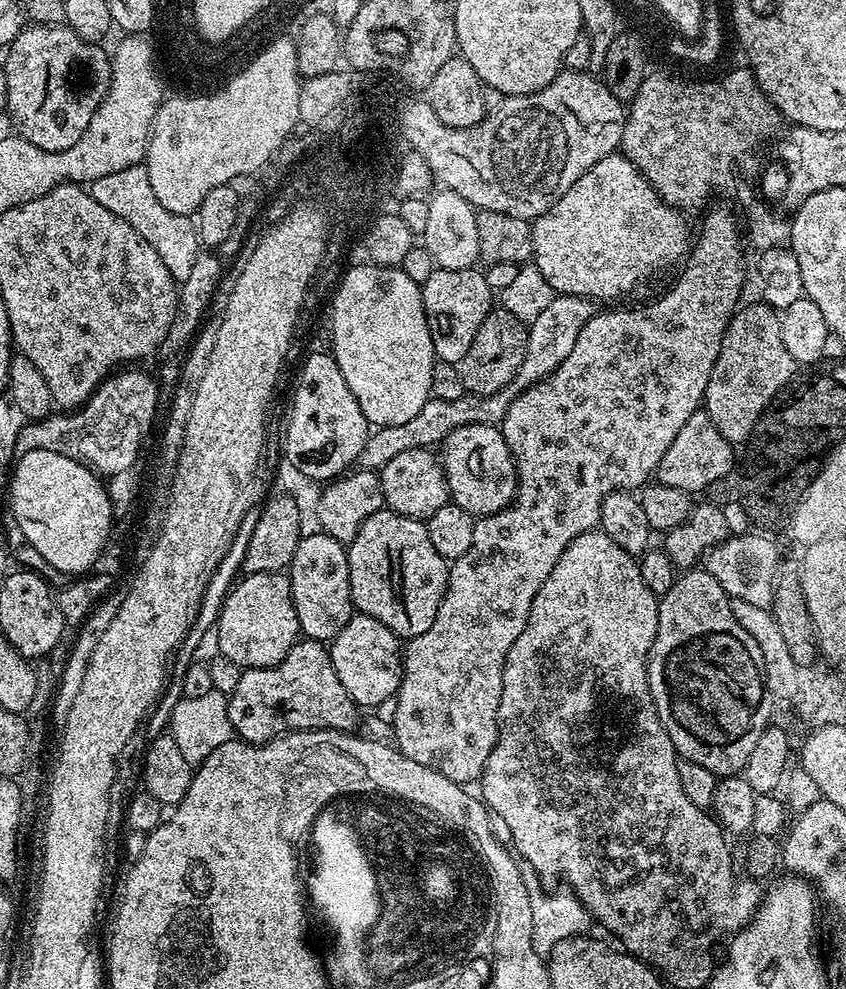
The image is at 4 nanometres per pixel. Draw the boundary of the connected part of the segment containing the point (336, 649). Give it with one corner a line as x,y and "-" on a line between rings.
352,615
336,639
331,641
330,651
338,682
346,686
346,694
350,694
350,698
361,709
375,710
378,702
386,702
386,698
400,691
402,644
389,628
378,622
378,618

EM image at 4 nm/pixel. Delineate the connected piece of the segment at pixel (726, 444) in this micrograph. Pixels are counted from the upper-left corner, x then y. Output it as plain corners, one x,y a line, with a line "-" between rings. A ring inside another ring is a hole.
701,410
690,414
690,418
686,418
686,426
682,426
682,430
678,430
678,435
674,437
674,442
670,442
670,450
666,450
662,462
656,468
655,479
689,494
697,494
703,488
711,489
727,477
734,465
733,447
731,442
722,438
722,434
718,434
718,426
710,422
707,412

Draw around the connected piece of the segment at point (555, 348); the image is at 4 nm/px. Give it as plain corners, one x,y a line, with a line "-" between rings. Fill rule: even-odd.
555,295
550,304
534,318
534,322
527,325
528,336
526,352
523,355
521,366
515,372
515,377
495,391
493,395
474,395
464,393
454,400
442,400
435,397
425,399
421,408
414,417
397,426
375,429
363,447
359,458
359,465
366,470
378,470
386,462
390,462
397,454
405,450
435,447
458,426
464,425
497,425
505,416
510,402
520,393
524,393
530,386
537,384
559,366
574,346
578,333
597,313
595,301
578,295

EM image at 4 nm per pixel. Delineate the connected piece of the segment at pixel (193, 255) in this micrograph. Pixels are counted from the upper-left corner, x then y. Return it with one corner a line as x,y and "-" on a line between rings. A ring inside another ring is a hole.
141,162
93,180
88,189
100,206
105,206
110,213
124,218
146,242
155,246
173,280
180,284
187,280
202,250
195,219
192,216
174,214
162,206
150,184
147,163

